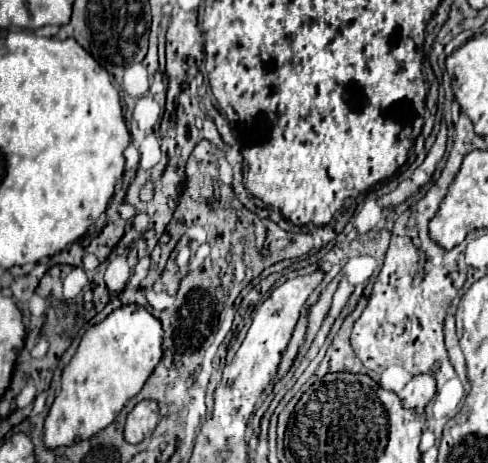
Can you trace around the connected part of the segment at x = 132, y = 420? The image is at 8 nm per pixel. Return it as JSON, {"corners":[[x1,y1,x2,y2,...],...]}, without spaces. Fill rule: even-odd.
{"corners":[[154,400,138,402,126,418,126,426,124,426,126,442,130,444,142,442,148,434,154,432,156,424,158,424,158,404]]}

